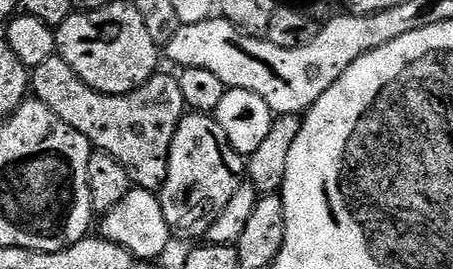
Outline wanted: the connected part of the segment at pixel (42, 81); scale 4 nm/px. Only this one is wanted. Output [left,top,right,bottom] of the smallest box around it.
[30,54,188,193]

